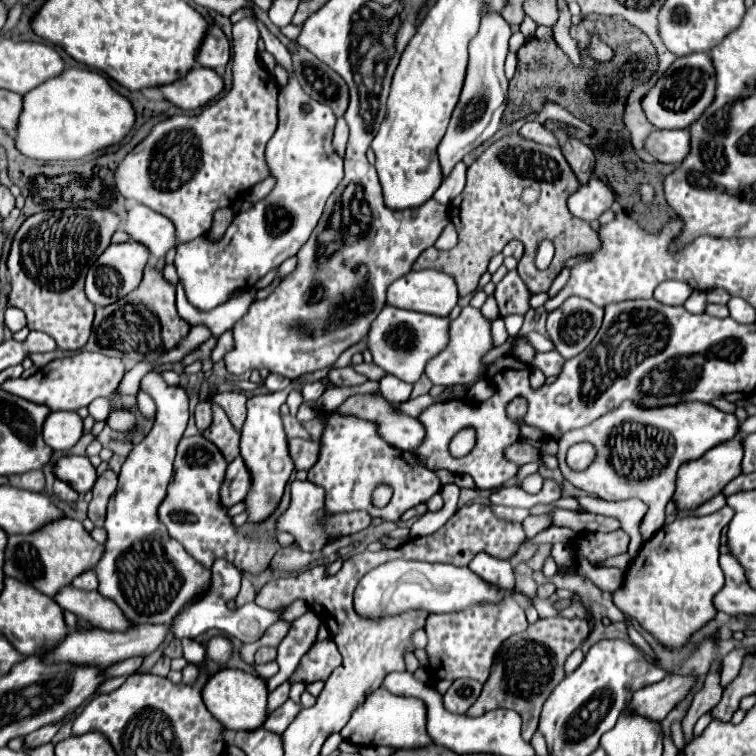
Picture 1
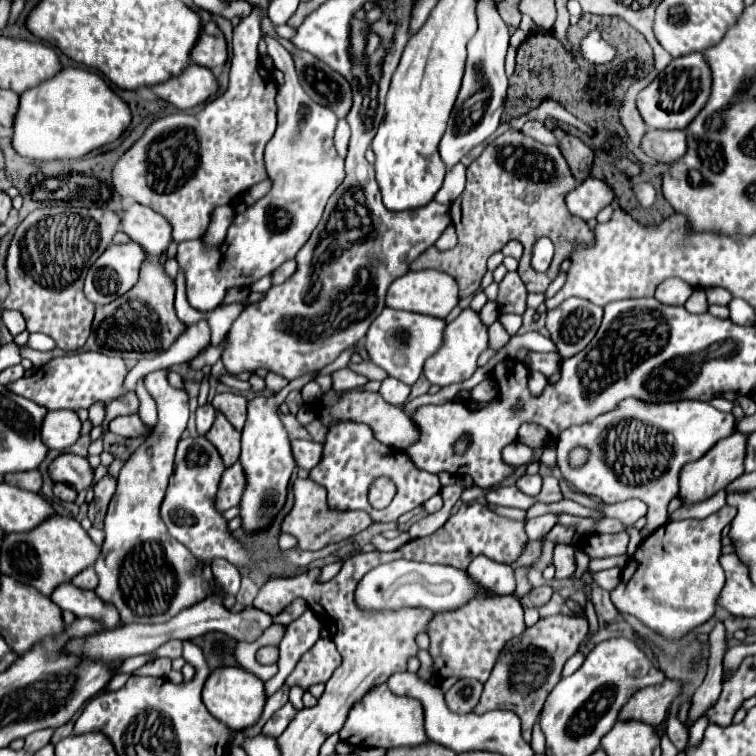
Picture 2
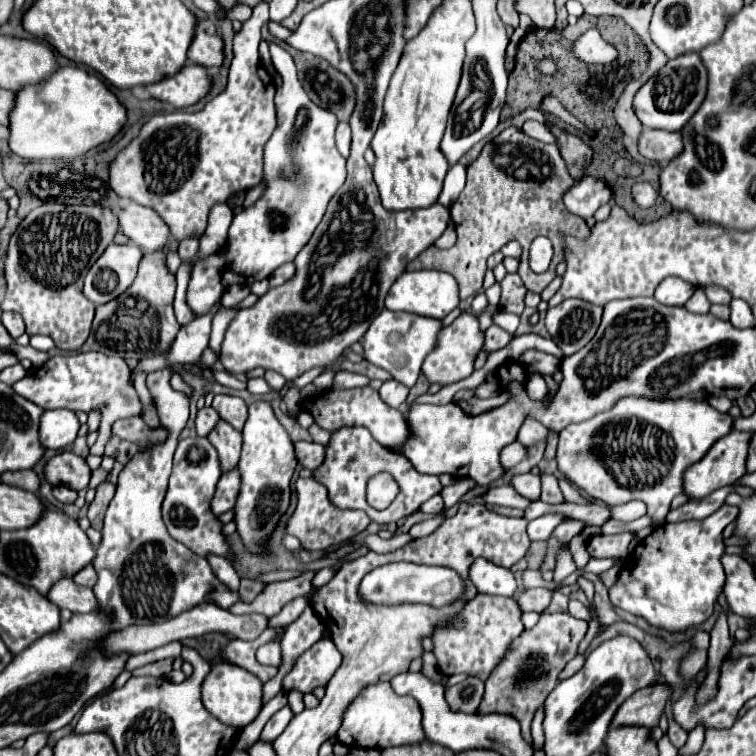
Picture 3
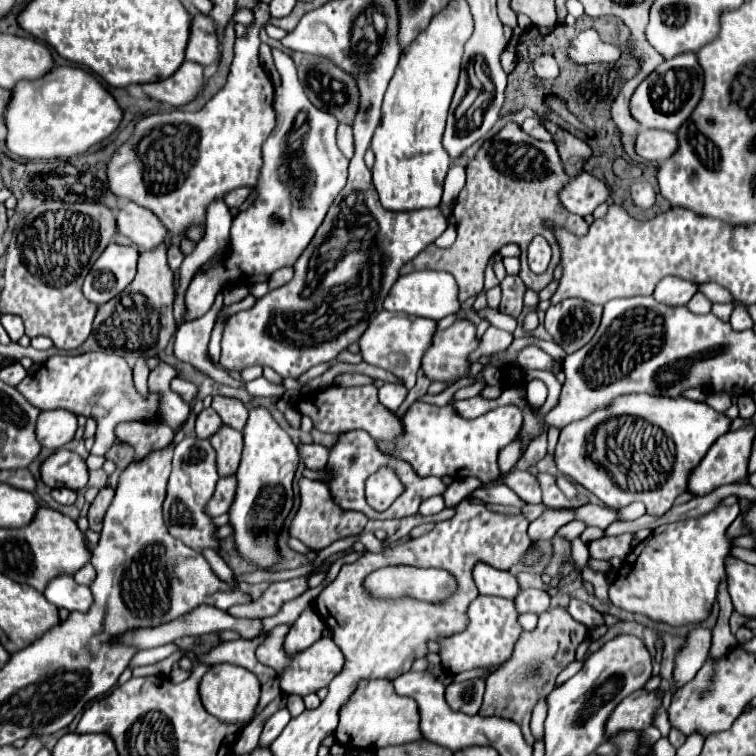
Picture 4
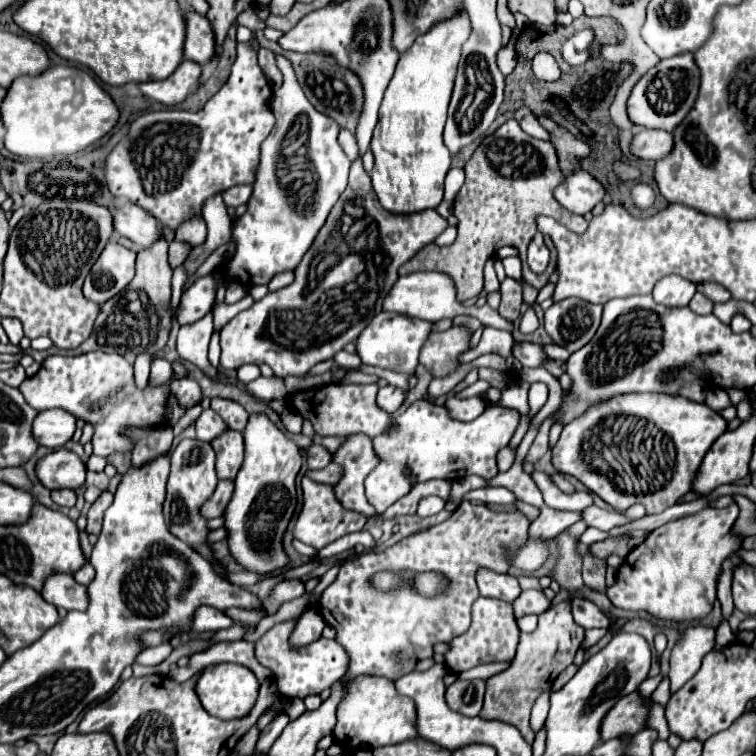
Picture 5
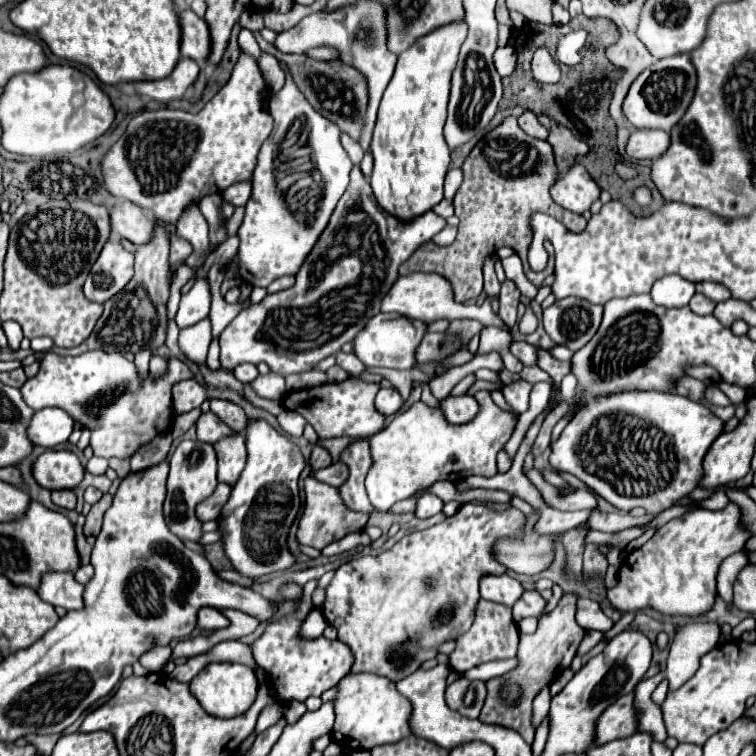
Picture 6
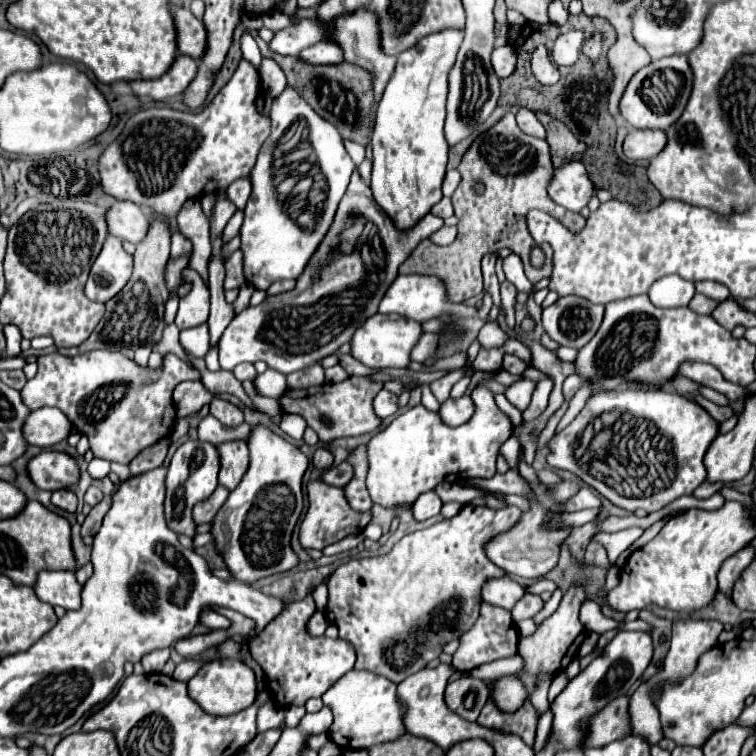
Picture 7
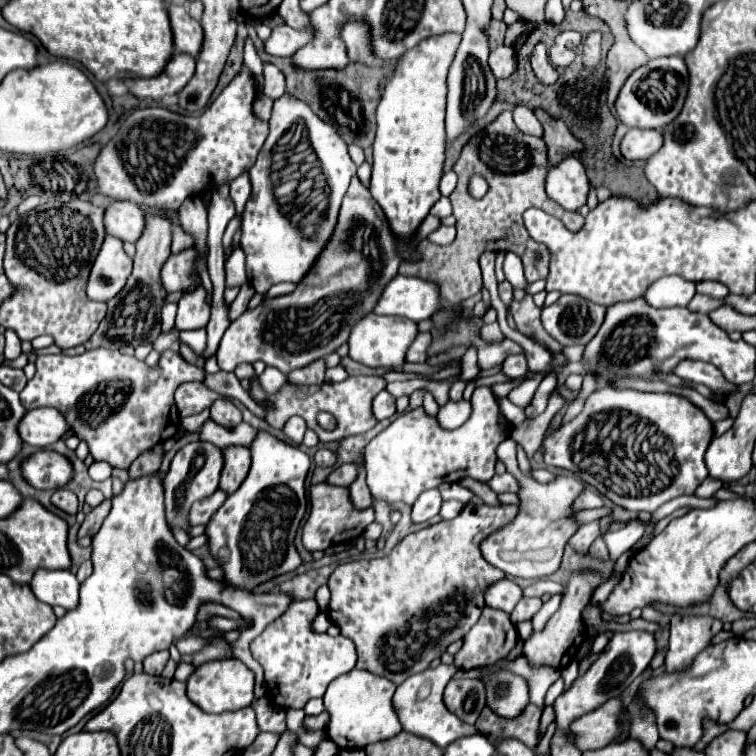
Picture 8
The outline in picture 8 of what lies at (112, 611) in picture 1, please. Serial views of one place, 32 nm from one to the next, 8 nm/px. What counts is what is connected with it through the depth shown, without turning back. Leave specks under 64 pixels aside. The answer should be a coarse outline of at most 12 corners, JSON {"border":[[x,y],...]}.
{"border":[[70,570],[32,576],[40,602],[78,606],[80,582]]}

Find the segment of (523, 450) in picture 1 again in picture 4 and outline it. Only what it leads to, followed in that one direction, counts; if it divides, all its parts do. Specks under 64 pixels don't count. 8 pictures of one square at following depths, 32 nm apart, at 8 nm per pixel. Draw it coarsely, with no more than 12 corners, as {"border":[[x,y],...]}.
{"border":[[520,442],[498,454],[498,468],[506,474],[520,460]]}

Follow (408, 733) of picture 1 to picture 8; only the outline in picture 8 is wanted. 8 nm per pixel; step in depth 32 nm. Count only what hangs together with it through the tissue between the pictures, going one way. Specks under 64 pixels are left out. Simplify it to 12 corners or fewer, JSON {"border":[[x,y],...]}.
{"border":[[354,668],[324,694],[328,738],[364,748],[402,726],[388,678]]}

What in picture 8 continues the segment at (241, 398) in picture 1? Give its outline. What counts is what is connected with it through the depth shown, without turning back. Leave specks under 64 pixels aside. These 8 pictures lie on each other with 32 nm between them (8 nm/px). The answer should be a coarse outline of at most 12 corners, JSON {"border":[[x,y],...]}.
{"border":[[220,398],[210,406],[210,420],[224,428],[242,422],[230,400]]}

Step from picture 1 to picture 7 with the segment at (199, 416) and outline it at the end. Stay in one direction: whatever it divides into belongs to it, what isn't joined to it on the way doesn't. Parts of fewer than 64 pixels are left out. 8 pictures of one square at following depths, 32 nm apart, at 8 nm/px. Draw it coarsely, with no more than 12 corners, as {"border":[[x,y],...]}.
{"border":[[210,414],[198,426],[198,438],[214,446],[248,442],[250,424],[228,428]]}

